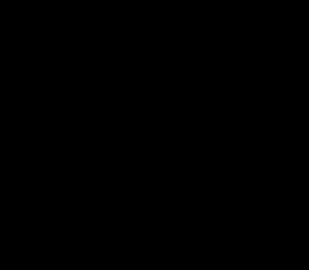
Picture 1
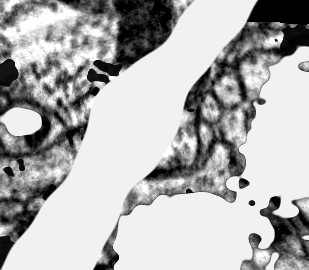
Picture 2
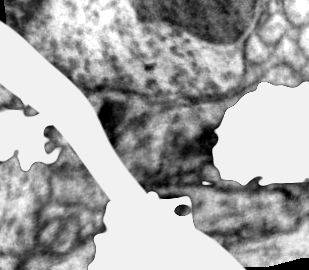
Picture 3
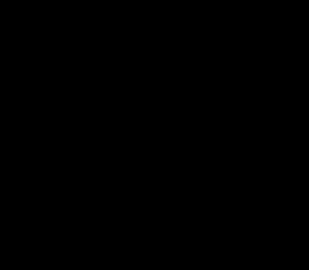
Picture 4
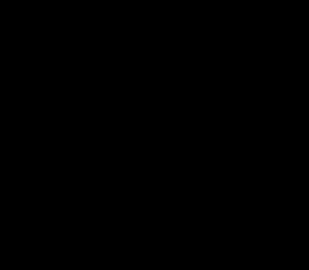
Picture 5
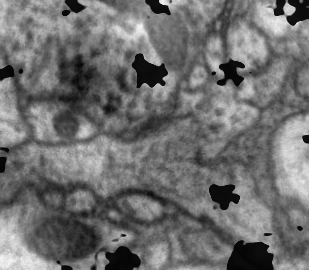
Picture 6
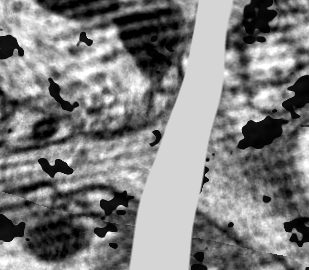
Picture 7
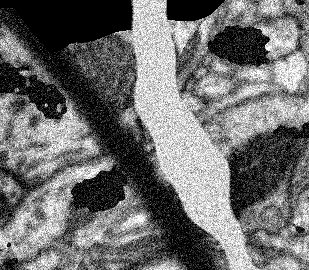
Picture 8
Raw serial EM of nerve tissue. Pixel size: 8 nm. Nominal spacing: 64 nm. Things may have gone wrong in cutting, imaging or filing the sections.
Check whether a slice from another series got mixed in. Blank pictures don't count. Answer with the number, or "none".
none

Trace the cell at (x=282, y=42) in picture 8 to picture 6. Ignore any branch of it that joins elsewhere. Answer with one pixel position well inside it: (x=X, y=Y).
(x=245, y=49)

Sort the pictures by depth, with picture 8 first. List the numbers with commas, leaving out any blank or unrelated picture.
8, 3, 2, 7, 6

